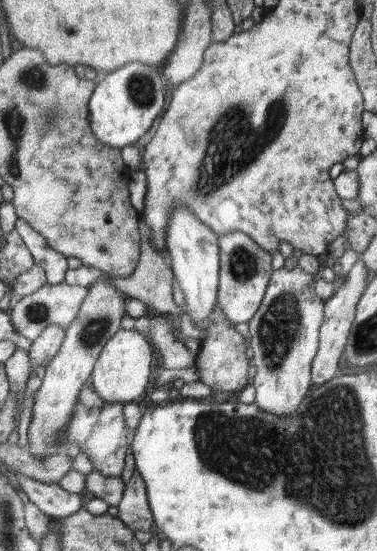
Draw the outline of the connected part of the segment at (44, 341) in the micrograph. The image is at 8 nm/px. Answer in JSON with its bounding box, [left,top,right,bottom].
[29,324,65,377]

